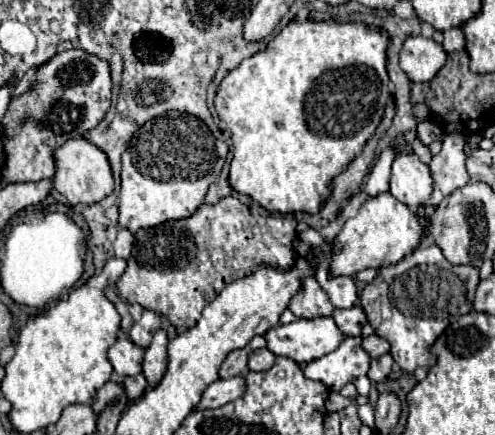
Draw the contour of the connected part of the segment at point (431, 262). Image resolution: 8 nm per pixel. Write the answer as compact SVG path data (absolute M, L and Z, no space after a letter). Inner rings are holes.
M428 245L424 249L418 247L396 265L382 267L378 277L364 287L360 301L376 335L390 343L394 361L402 371L414 373L418 367L432 367L436 363L436 357L430 353L432 343L452 319L472 309L478 283L476 267L450 265L436 245Z

